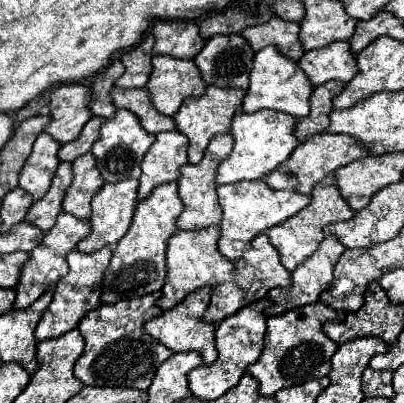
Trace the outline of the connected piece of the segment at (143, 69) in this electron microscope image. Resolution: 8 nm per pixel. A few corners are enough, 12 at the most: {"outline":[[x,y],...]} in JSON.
{"outline":[[148,33],[120,57],[116,87],[144,87],[152,73],[154,37]]}

